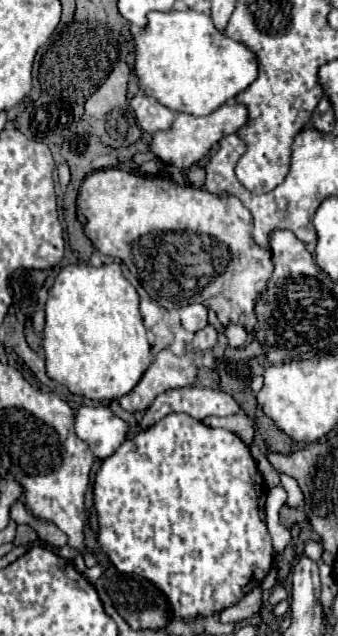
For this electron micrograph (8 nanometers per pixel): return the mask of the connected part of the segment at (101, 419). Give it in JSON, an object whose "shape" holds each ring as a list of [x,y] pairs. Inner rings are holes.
{"shape":[[[79,407],[75,415],[75,433],[83,439],[95,457],[105,459],[127,439],[129,423],[117,417],[109,407]]]}

